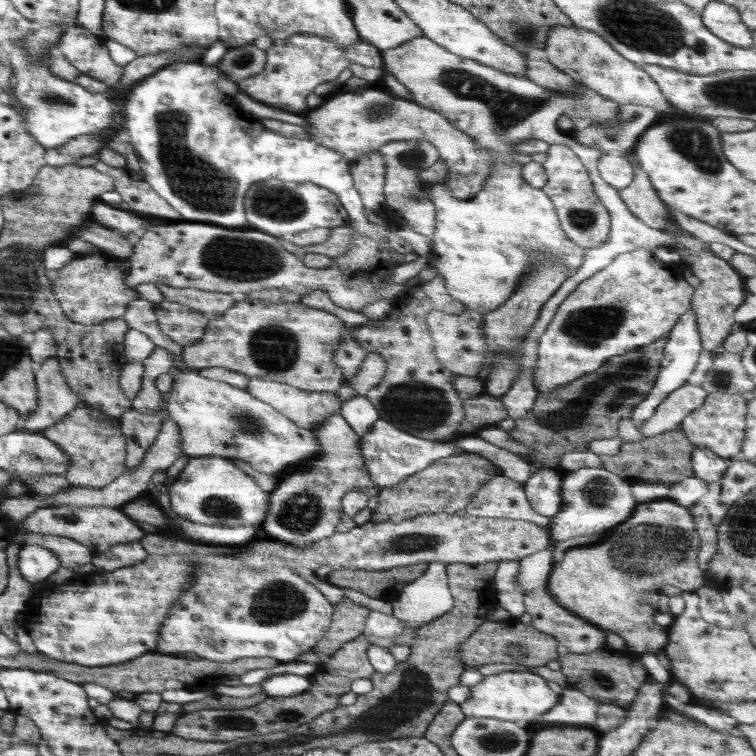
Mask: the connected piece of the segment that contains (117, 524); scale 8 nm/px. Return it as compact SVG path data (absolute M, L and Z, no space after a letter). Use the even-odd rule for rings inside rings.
M50 506L39 508L22 520L22 524L16 522L15 528L26 527L27 531L38 534L50 534L59 537L71 538L76 543L90 548L93 555L108 552L114 546L123 543L140 542L141 538L145 535L144 530L136 525L136 520L131 519L128 515L122 513L120 507L111 508L111 506L64 506L58 507Z

